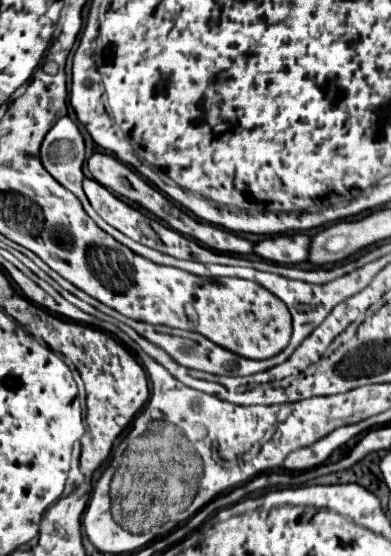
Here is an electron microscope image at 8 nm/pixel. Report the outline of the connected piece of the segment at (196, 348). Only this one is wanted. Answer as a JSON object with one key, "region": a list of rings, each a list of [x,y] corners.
{"region":[[[121,318],[121,322],[125,322],[127,326],[131,326],[137,334],[141,334],[143,338],[147,338],[149,342],[153,342],[155,346],[163,348],[177,364],[185,366],[185,368],[193,368],[193,370],[203,370],[203,372],[209,372],[209,374],[217,374],[217,376],[249,376],[249,374],[257,374],[257,372],[263,372],[263,370],[269,370],[281,362],[285,362],[291,354],[277,354],[269,360],[245,360],[245,358],[239,358],[239,356],[233,356],[233,352],[225,350],[225,348],[219,348],[217,344],[211,344],[205,336],[199,336],[195,332],[179,332],[177,336],[173,334],[163,334],[163,328],[159,326],[149,326],[145,322],[135,322],[135,320],[129,320],[129,318]]]}

